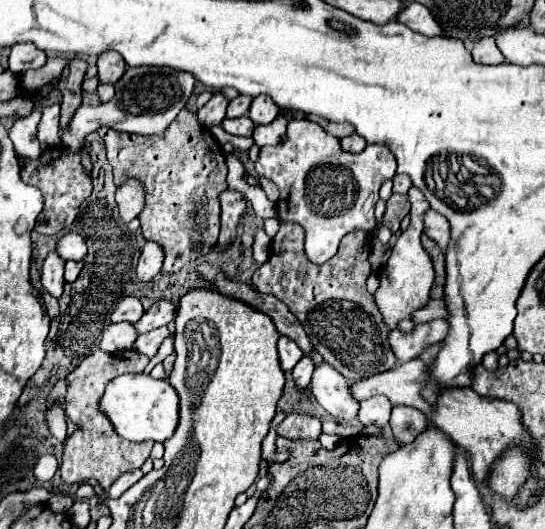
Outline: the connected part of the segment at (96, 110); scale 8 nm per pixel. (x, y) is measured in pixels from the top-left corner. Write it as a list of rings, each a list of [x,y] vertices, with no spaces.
[[[131,67],[123,73],[123,77],[115,83],[115,97],[107,103],[99,103],[95,107],[81,105],[71,119],[69,129],[61,131],[63,145],[69,149],[79,151],[85,143],[87,133],[97,131],[99,127],[113,127],[121,133],[135,133],[135,135],[159,135],[163,133],[177,113],[185,107],[191,91],[193,91],[195,77],[187,71],[177,71],[171,67]]]

